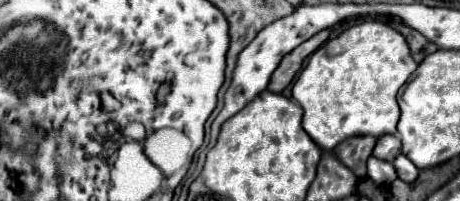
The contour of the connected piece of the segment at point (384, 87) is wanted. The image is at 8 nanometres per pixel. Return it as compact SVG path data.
M377 20L357 23L344 30L338 38L328 40L322 48L318 48L294 82L292 98L304 110L302 128L308 132L314 144L320 146L320 150L332 150L350 136L378 138L382 134L396 134L396 124L400 118L396 94L414 70L416 62L412 60L406 38L400 32L396 32L390 24Z

